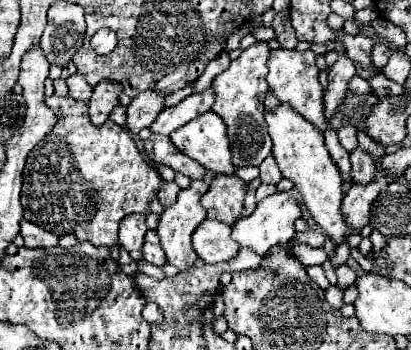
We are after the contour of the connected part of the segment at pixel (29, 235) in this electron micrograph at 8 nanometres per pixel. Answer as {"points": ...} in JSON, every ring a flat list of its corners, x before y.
{"points":[[29,221,21,223,21,237,25,239,25,247,31,247,31,249,35,249,35,247,55,247,57,241,59,241,57,235,53,235,53,233,45,231,45,229,29,223]]}

